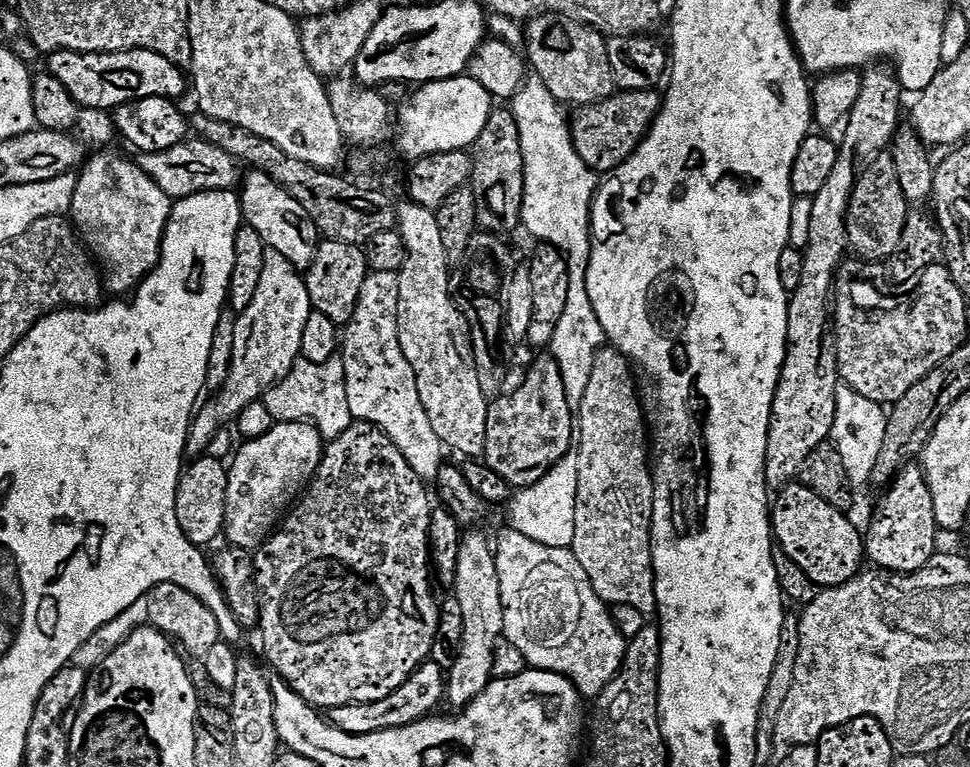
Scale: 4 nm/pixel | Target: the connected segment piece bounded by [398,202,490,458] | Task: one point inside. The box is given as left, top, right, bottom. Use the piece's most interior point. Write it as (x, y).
(435, 338)

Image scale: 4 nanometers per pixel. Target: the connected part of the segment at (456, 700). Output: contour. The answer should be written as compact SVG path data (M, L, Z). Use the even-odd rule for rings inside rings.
M468 530L463 533L458 550L458 570L454 585L454 598L458 606L462 606L462 646L460 657L454 662L454 666L446 672L446 700L453 704L453 709L465 708L474 698L478 698L486 686L492 683L492 667L494 666L494 646L504 635L504 611L502 610L502 594L498 582L498 570L496 569L496 554L494 544L488 540L480 530Z

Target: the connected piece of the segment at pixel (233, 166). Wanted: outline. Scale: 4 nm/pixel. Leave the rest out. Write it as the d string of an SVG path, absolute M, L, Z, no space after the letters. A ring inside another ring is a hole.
M199 138L185 140L166 151L141 153L136 161L139 168L153 178L172 200L192 197L196 193L231 191L239 185L242 178L239 163L232 155Z

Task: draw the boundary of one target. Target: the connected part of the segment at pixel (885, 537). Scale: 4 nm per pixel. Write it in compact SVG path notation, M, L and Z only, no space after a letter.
M912 462L905 465L881 496L884 497L876 508L872 533L867 533L866 536L867 559L873 560L877 569L888 574L907 574L922 570L938 552L938 525L934 518L934 504L930 498L930 488L924 477L923 467Z

